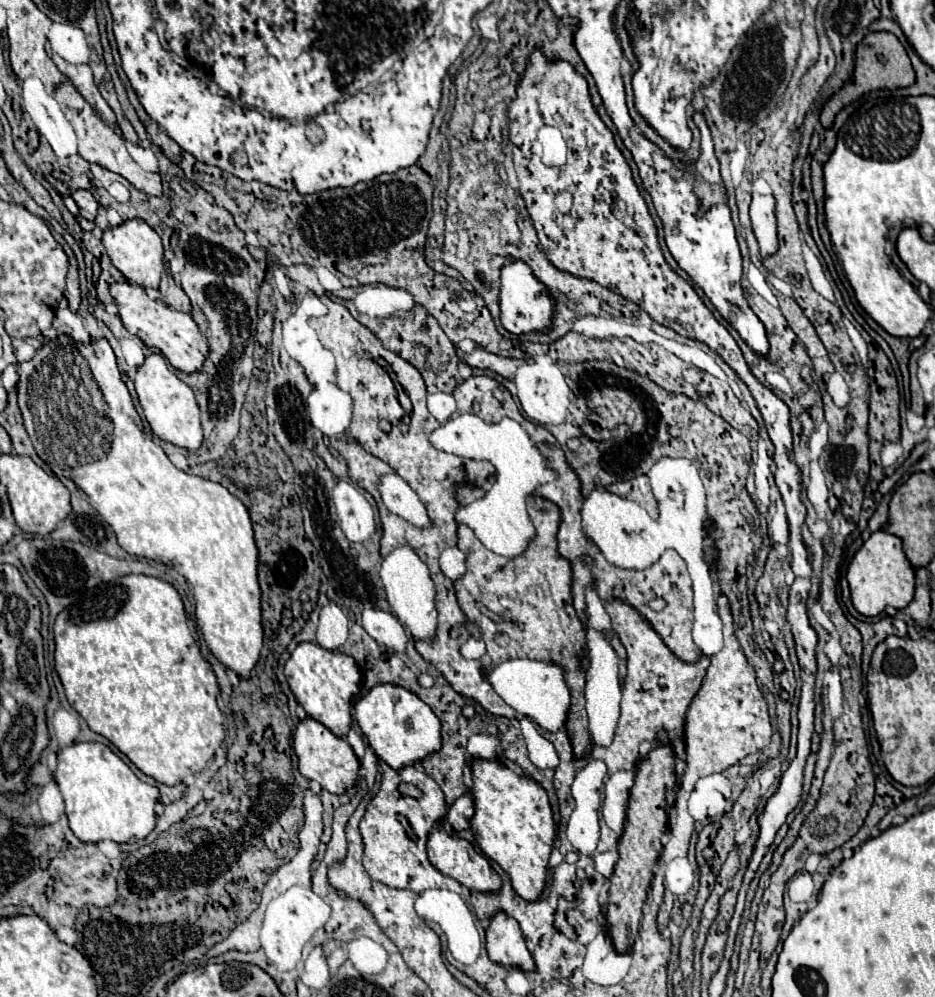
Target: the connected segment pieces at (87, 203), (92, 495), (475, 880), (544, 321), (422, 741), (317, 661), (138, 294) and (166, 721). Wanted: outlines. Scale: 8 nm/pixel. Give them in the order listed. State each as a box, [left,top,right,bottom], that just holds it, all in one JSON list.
[[72,189,98,221],[68,339,264,679],[426,821,502,891],[500,259,556,335],[354,685,440,769],[284,643,362,737],[110,281,208,373],[54,575,226,785]]

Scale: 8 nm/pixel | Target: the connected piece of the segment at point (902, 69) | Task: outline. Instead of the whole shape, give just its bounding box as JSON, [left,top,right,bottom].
[820,31,914,127]

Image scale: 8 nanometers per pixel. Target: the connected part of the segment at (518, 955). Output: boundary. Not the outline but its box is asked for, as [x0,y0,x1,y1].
[486,911,534,971]

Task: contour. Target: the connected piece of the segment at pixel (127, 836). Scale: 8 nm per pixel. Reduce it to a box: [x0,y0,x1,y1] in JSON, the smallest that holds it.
[56,743,160,843]

